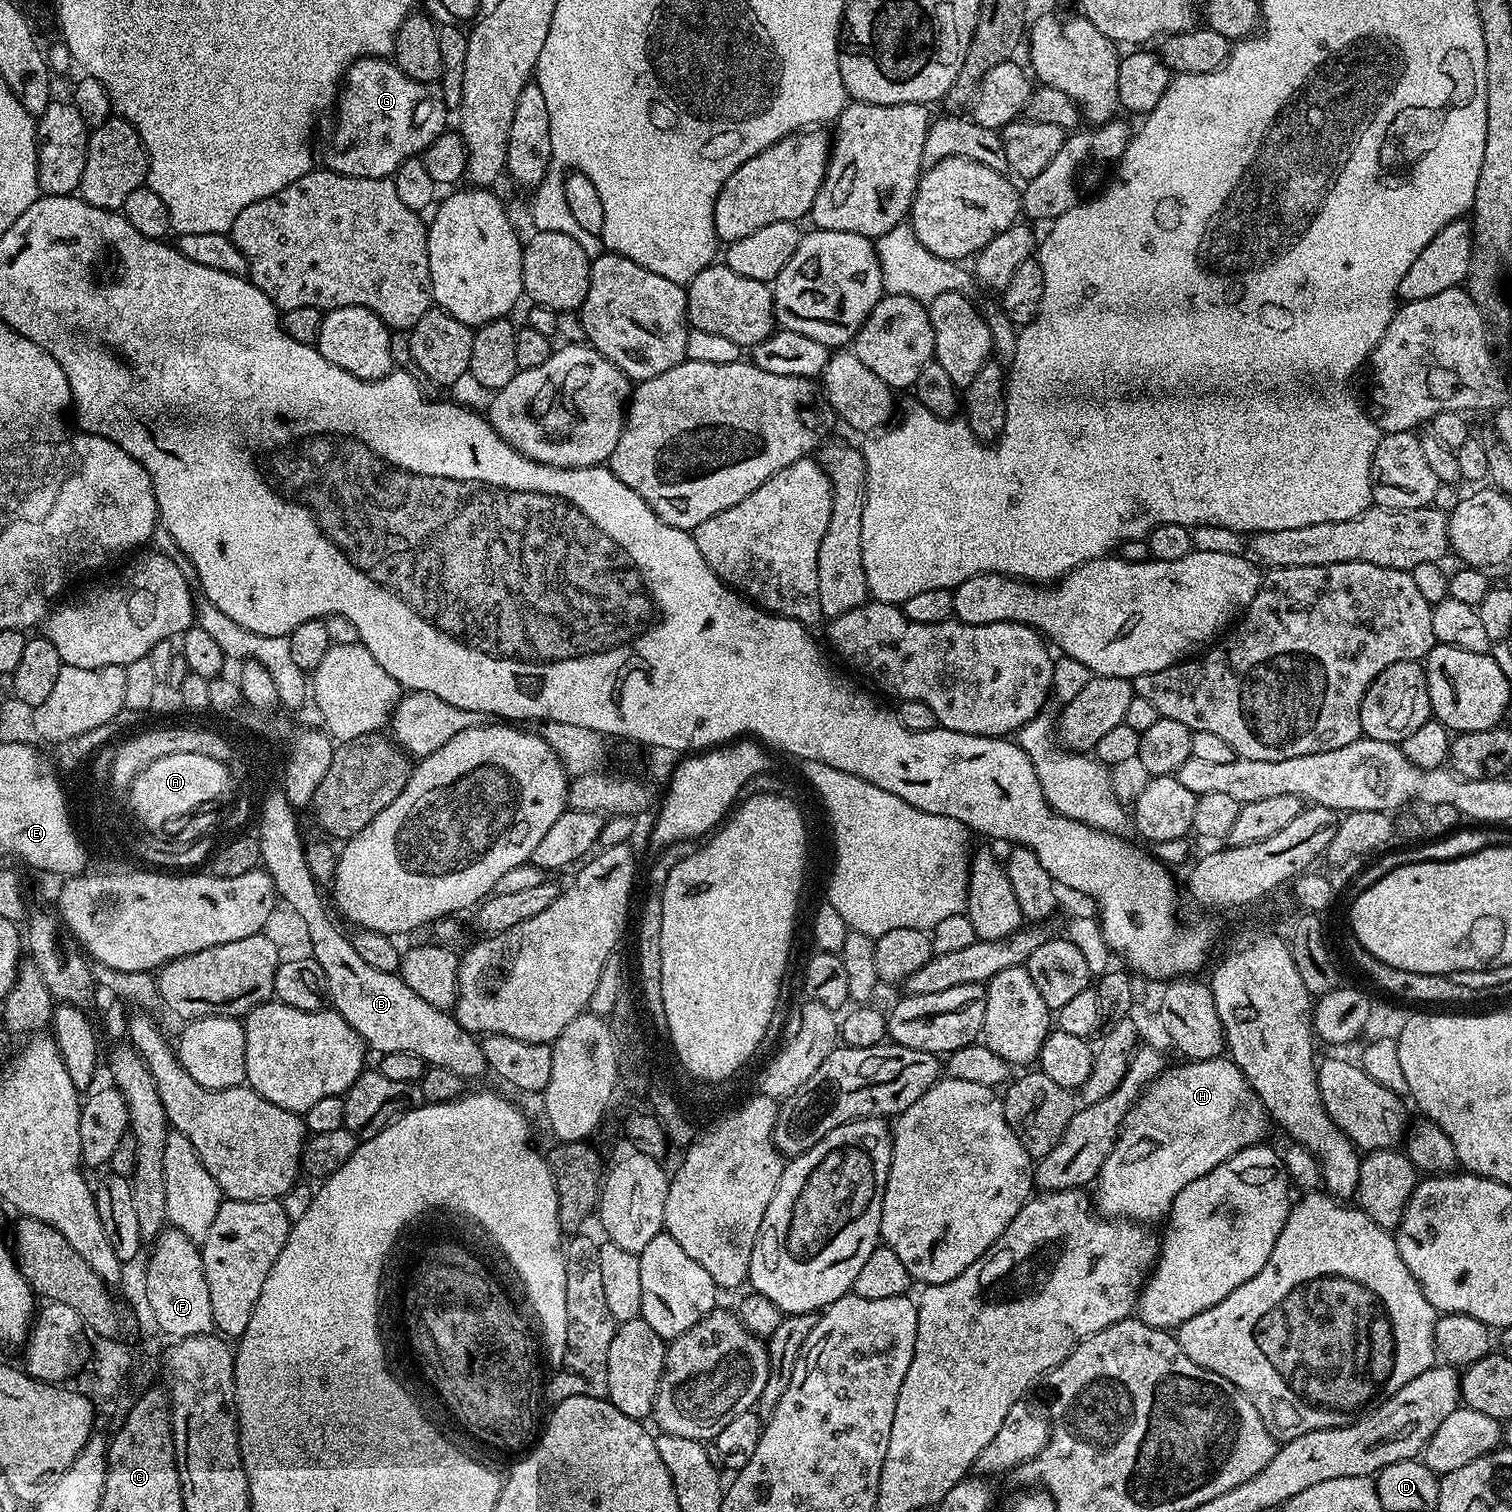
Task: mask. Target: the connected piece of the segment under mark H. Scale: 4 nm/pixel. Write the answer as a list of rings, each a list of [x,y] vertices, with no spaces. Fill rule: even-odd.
[[[1217,1058],[1214,1060],[1193,1060],[1191,1062],[1180,1062],[1177,1068],[1169,1067],[1160,1073],[1151,1084],[1145,1087],[1140,1093],[1136,1103],[1128,1112],[1128,1119],[1124,1121],[1119,1136],[1116,1137],[1116,1146],[1110,1150],[1110,1154],[1106,1158],[1106,1162],[1102,1162],[1100,1172],[1094,1181],[1094,1189],[1096,1188],[1096,1200],[1094,1196],[1094,1208],[1101,1217],[1119,1218],[1121,1220],[1130,1220],[1133,1222],[1152,1222],[1148,1220],[1156,1220],[1167,1217],[1169,1210],[1172,1208],[1174,1198],[1178,1198],[1178,1194],[1182,1194],[1182,1190],[1186,1186],[1190,1186],[1190,1182],[1194,1182],[1198,1178],[1202,1178],[1202,1174],[1210,1174],[1210,1170],[1214,1170],[1214,1166],[1218,1166],[1222,1162],[1226,1162],[1226,1158],[1230,1158],[1234,1154],[1238,1154],[1244,1148],[1249,1148],[1252,1144],[1259,1144],[1265,1139],[1264,1137],[1264,1120],[1266,1124],[1266,1113],[1264,1107],[1261,1106],[1256,1092],[1249,1086],[1248,1080],[1242,1074],[1242,1070],[1230,1058]]]

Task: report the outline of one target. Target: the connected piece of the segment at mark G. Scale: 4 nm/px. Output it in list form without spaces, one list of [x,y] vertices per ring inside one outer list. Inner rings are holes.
[[[368,56],[364,60],[356,60],[349,66],[346,73],[346,86],[341,87],[338,93],[338,103],[335,105],[336,125],[332,128],[332,145],[328,148],[328,164],[327,167],[334,172],[340,172],[343,176],[361,176],[362,178],[388,178],[397,170],[398,166],[402,166],[402,162],[419,157],[430,146],[430,142],[434,142],[434,138],[438,138],[449,127],[448,116],[450,110],[444,104],[444,96],[440,92],[439,83],[423,84],[417,80],[412,80],[407,76],[400,67],[388,58],[378,56]]]

